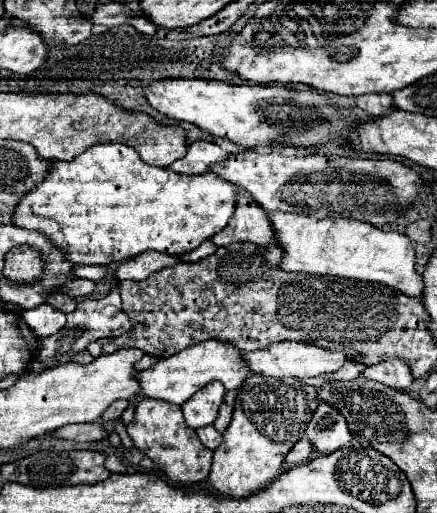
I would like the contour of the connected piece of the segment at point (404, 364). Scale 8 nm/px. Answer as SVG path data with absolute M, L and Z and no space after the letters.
M398 356L388 358L380 364L366 366L366 370L360 376L368 378L368 380L376 380L384 386L394 388L394 390L406 390L414 382L410 362L404 358L398 358Z

